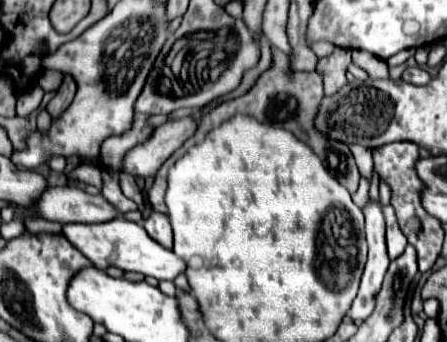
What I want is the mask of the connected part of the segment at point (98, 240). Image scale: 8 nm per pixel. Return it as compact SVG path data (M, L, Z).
M114 218L102 224L70 224L70 226L64 226L62 232L100 270L108 266L116 266L124 272L140 272L156 280L174 280L178 274L186 270L184 260L180 260L172 250L166 250L164 246L154 242L140 224L130 222L126 218Z

